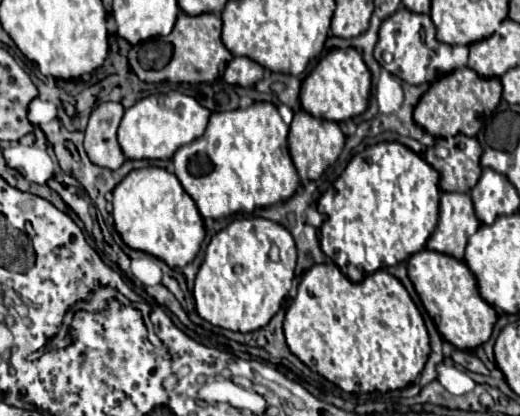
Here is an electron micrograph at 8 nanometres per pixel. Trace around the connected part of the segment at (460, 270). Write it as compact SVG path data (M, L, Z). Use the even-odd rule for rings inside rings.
M423 249L409 259L407 269L409 269L409 279L425 311L435 321L437 331L443 335L445 341L449 341L453 347L461 351L473 351L491 337L497 313L487 301L481 299L477 291L477 281L463 261L451 259L449 255L437 251Z

